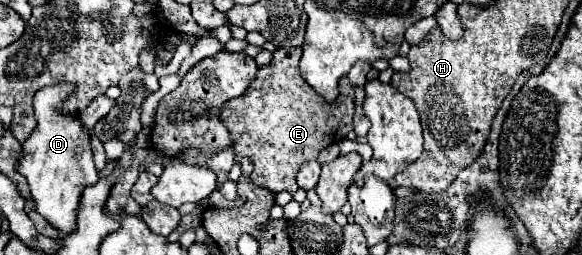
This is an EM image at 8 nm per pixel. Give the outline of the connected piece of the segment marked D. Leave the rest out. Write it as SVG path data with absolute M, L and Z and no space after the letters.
M53 85L43 87L35 93L35 117L37 129L23 143L23 155L19 159L17 171L27 177L31 197L37 205L37 211L49 221L53 229L59 231L61 237L73 233L77 229L77 209L81 203L83 189L97 183L97 169L91 157L89 133L83 129L77 117L63 117L57 111L57 105L71 95L73 85Z

